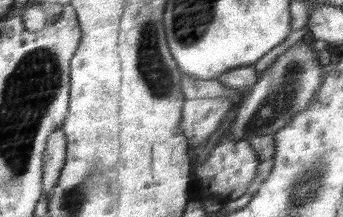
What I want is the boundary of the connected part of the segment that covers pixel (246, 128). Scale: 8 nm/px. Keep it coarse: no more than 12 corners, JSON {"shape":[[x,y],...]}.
{"shape":[[311,35],[291,46],[242,102],[235,140],[276,134],[325,83]]}

